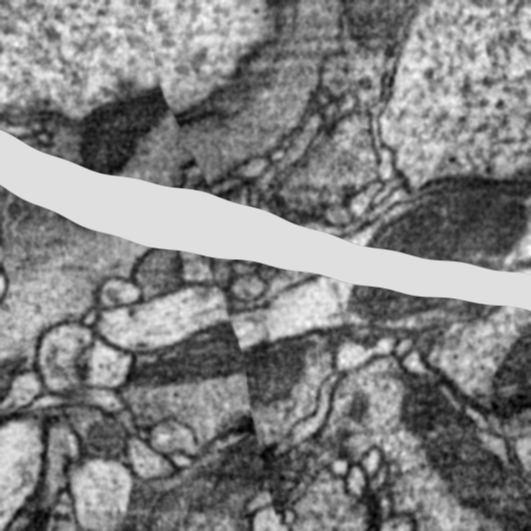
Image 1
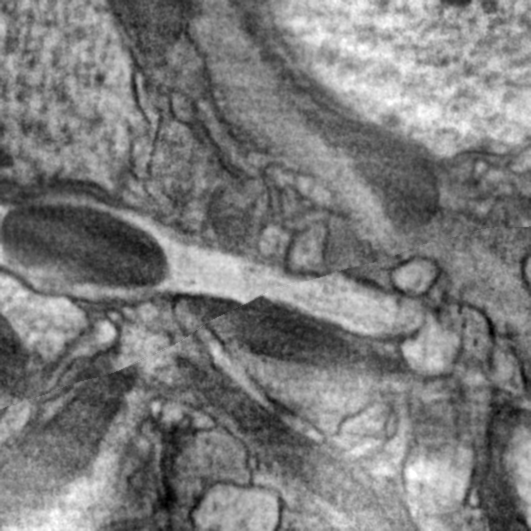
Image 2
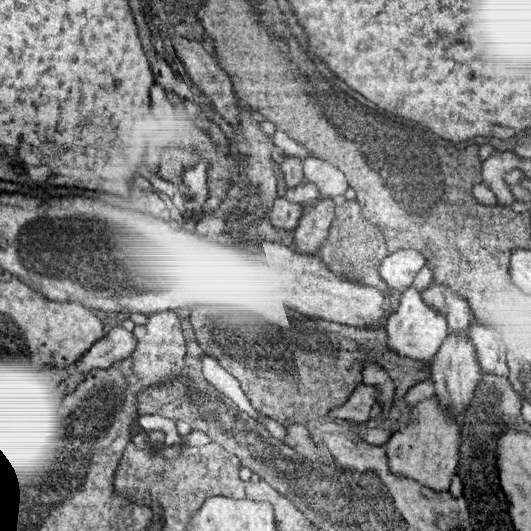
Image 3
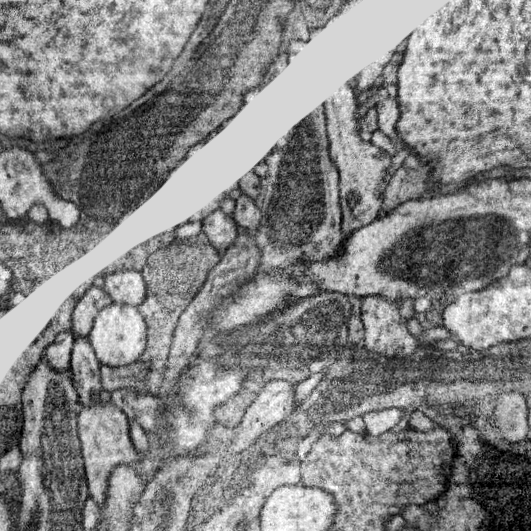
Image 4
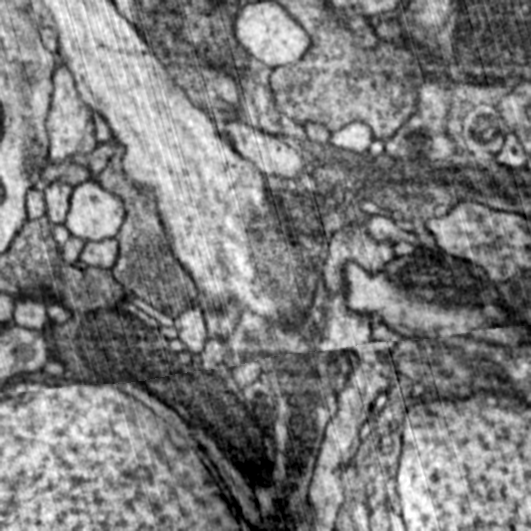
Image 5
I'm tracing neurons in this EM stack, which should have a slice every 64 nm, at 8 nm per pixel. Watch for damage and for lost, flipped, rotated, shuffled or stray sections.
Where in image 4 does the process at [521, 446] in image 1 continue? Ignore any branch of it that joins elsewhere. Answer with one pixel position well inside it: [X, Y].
[509, 416]

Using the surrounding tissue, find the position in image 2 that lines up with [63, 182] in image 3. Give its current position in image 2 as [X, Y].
[47, 172]

